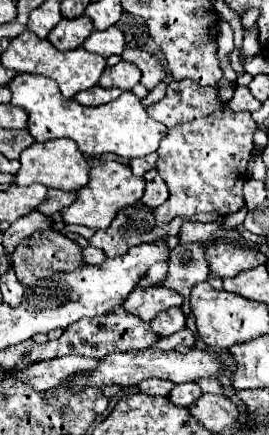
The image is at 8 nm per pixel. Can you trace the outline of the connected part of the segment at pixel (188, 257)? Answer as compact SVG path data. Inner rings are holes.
M213 239L206 242L190 242L190 244L178 244L172 250L172 262L168 268L166 282L162 286L174 288L184 294L186 306L182 306L184 314L190 316L190 304L188 304L188 292L196 282L202 282L208 278L210 266L206 260L206 250L213 243Z

